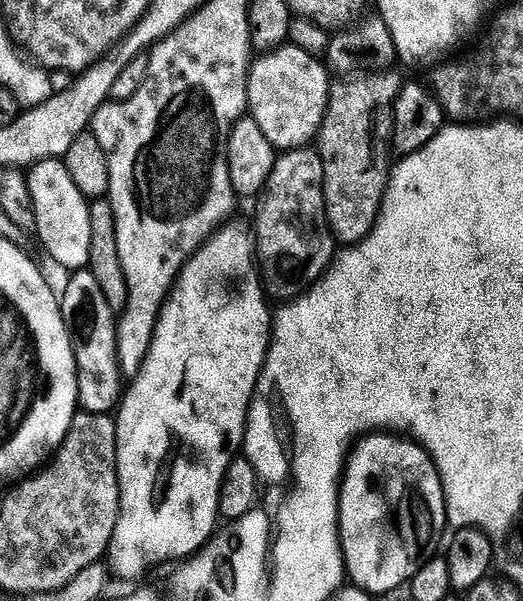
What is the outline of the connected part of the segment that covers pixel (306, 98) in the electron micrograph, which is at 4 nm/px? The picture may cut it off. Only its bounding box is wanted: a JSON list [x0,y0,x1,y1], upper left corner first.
[247,45,332,152]

